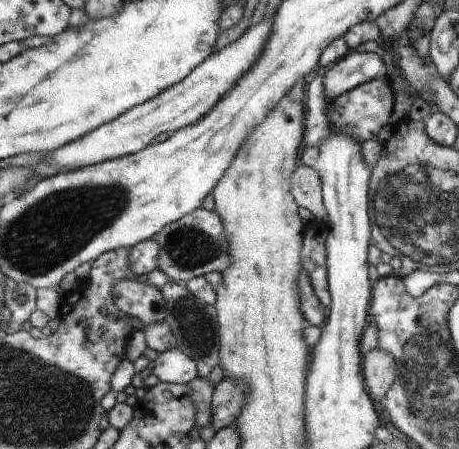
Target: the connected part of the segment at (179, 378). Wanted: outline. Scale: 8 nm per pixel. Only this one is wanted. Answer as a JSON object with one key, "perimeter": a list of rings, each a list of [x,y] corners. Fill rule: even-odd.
{"perimeter":[[[178,347],[161,352],[154,360],[155,366],[152,373],[161,382],[170,384],[190,384],[198,377],[196,363],[187,357]]]}

